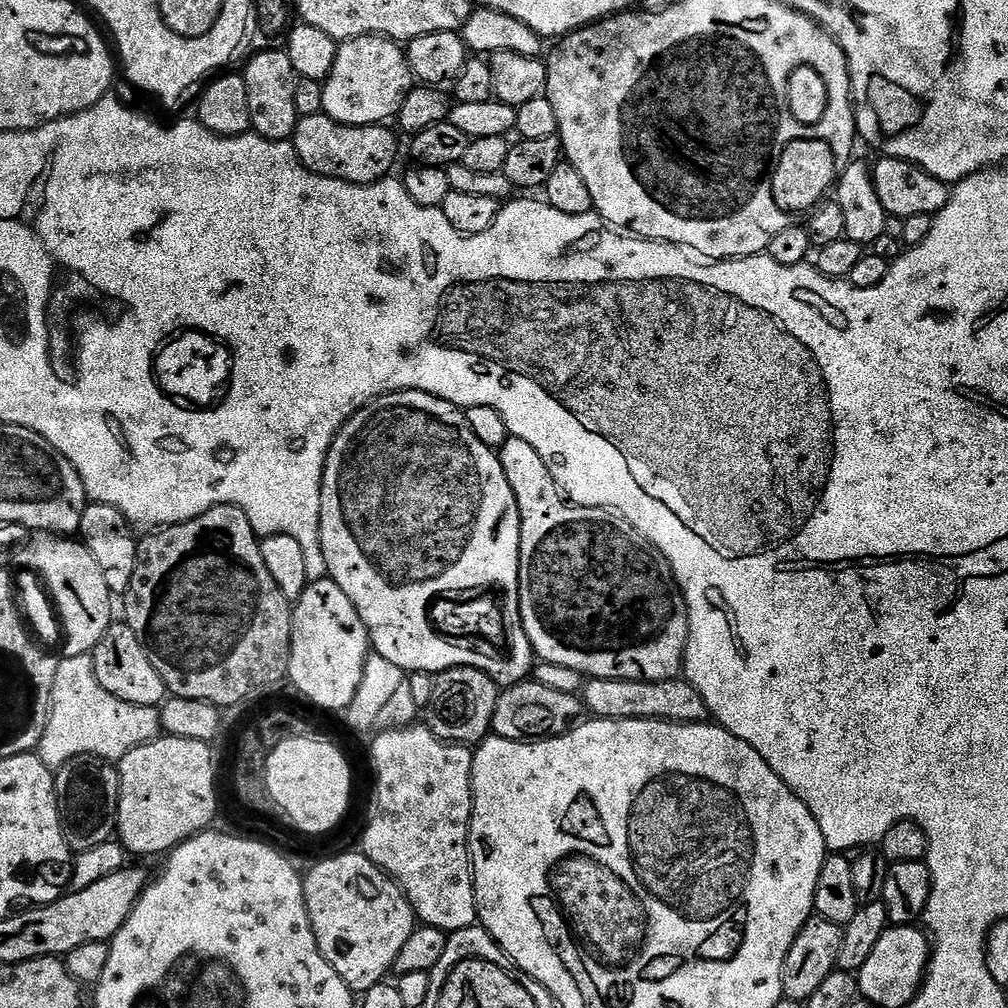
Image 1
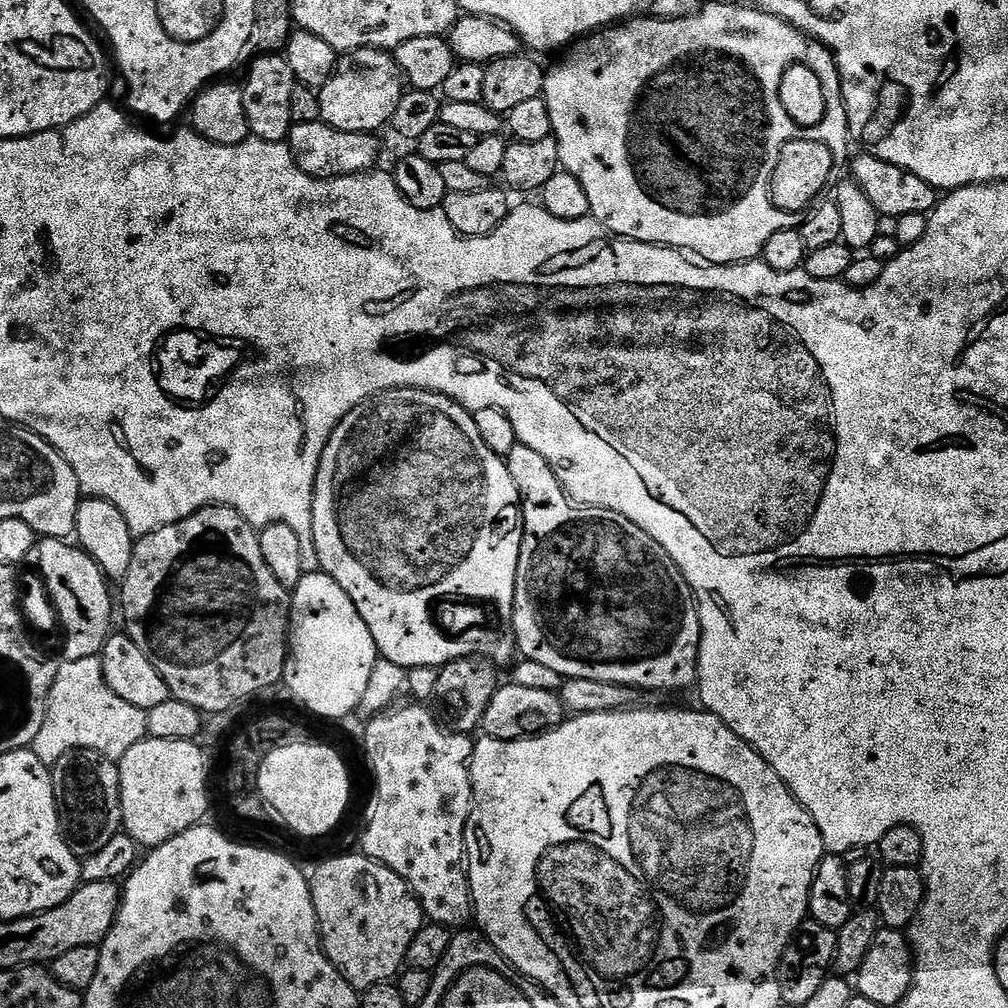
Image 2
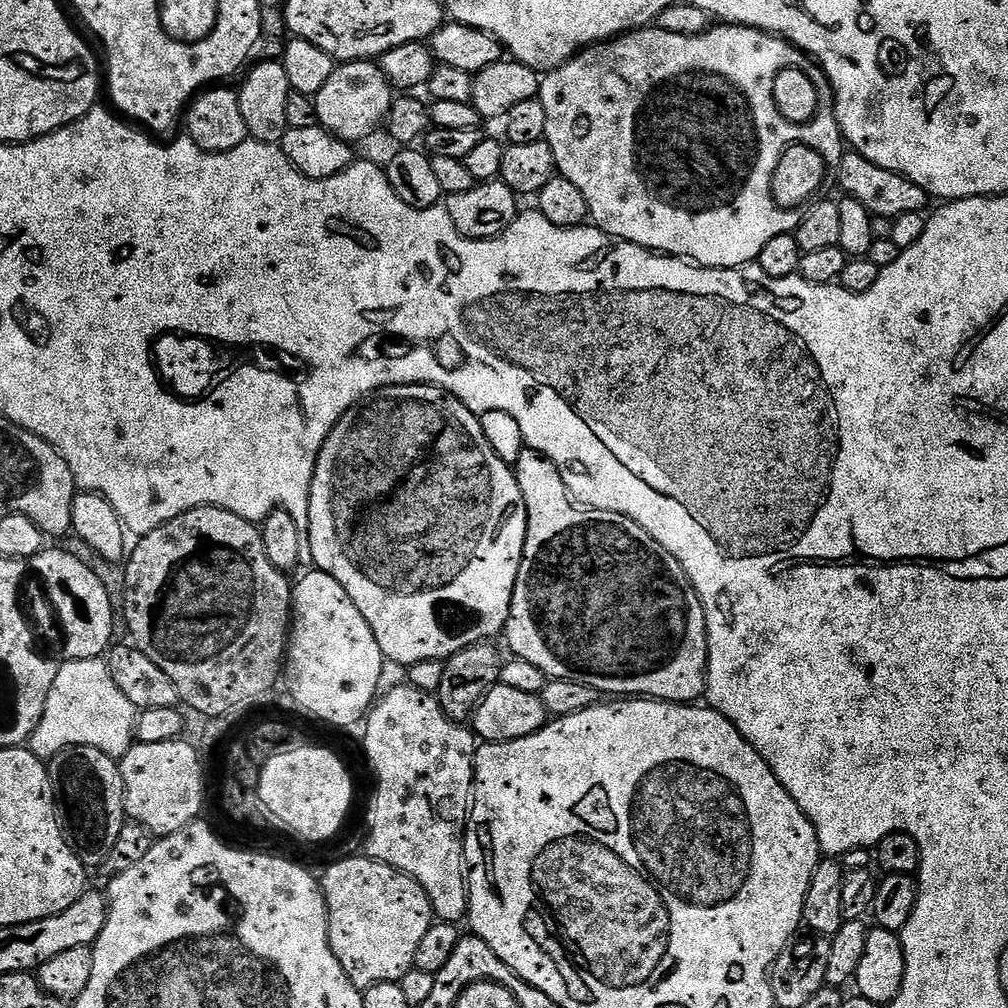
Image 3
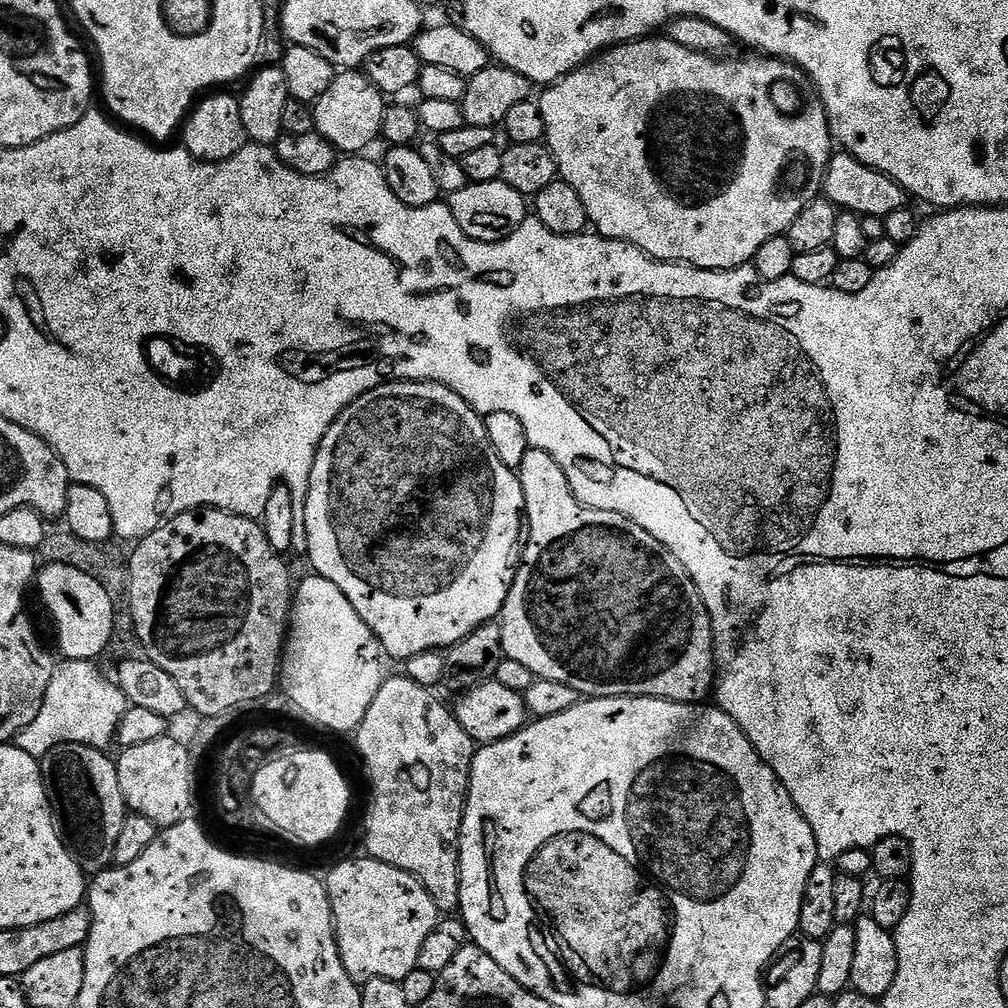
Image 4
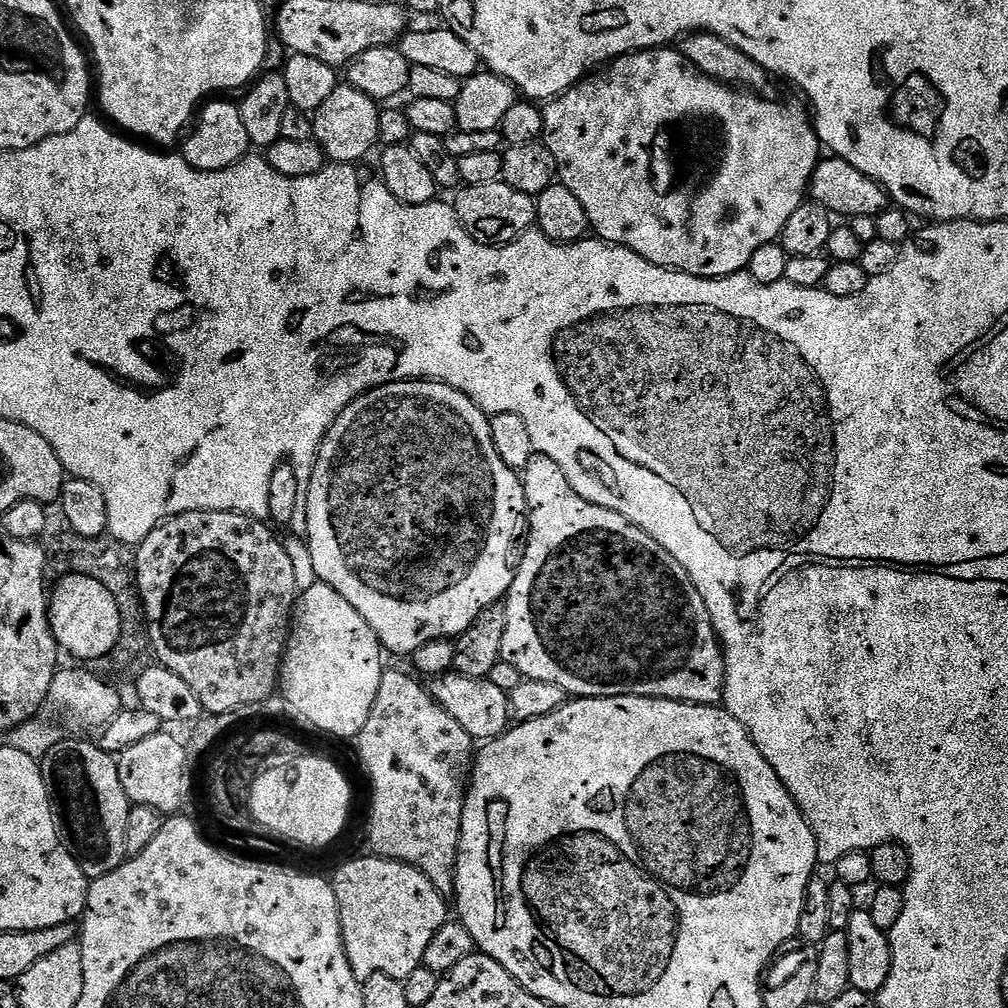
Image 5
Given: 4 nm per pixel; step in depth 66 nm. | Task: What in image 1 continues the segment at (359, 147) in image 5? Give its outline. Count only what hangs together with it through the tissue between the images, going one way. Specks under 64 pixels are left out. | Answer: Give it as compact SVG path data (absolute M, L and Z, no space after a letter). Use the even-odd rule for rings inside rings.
M363 36L353 40L343 41L336 49L336 61L332 72L324 86L324 111L323 115L329 116L339 124L366 126L367 124L384 124L388 119L399 117L400 107L408 93L414 87L414 77L408 65L408 53L397 41L386 36Z

